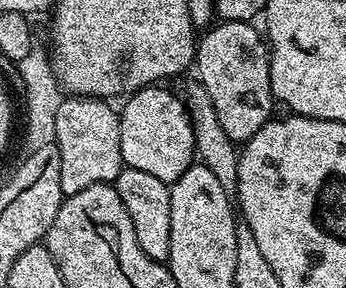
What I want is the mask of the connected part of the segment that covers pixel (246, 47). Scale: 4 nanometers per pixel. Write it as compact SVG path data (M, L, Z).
M219 21L208 26L198 36L195 48L194 74L205 85L221 129L235 144L242 145L252 139L272 118L271 60L264 36L247 21Z

